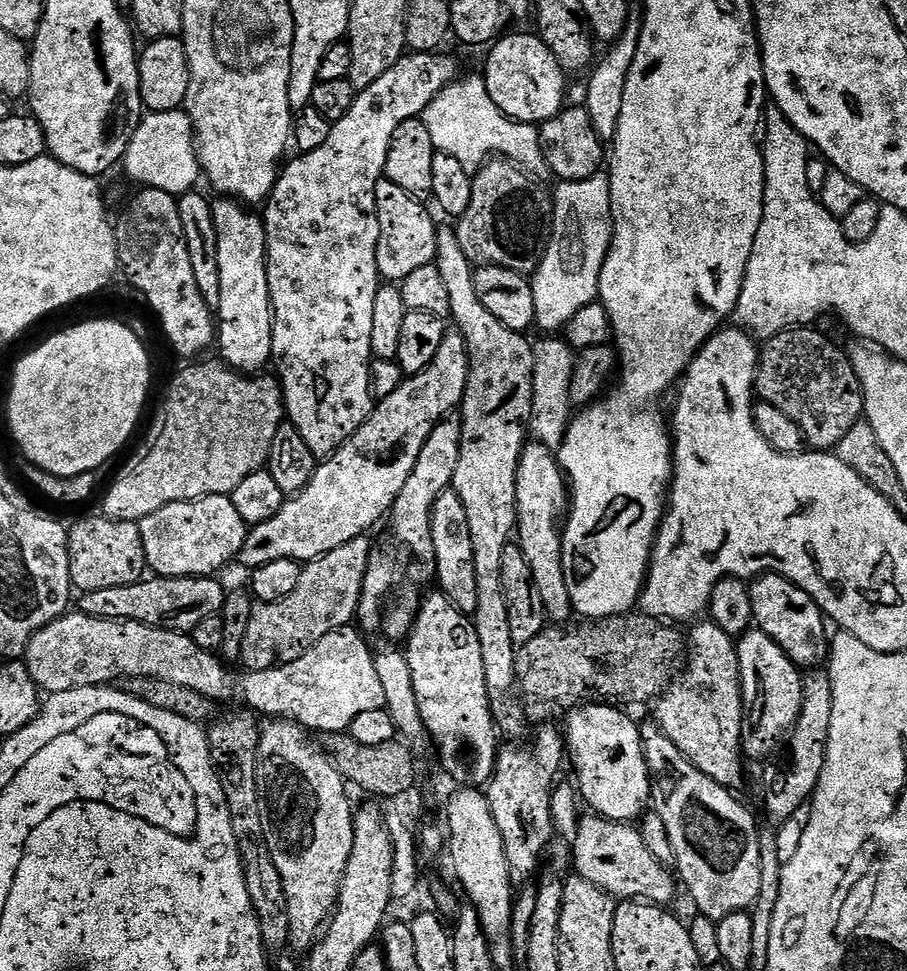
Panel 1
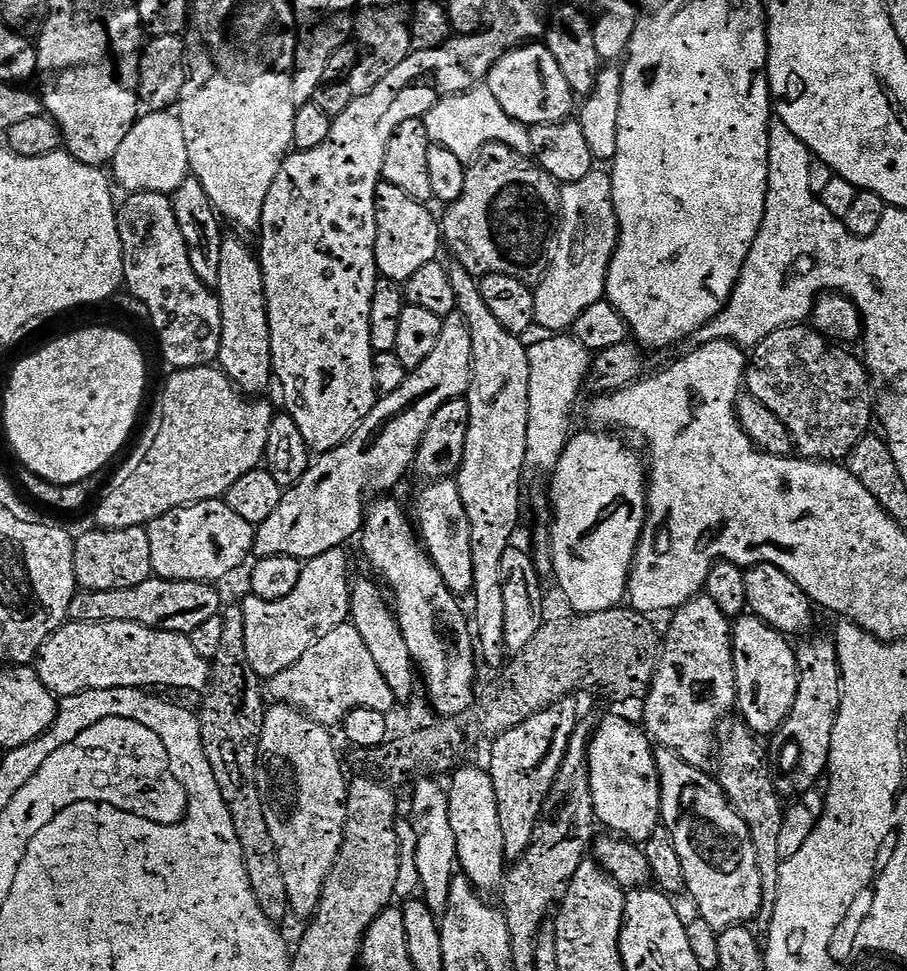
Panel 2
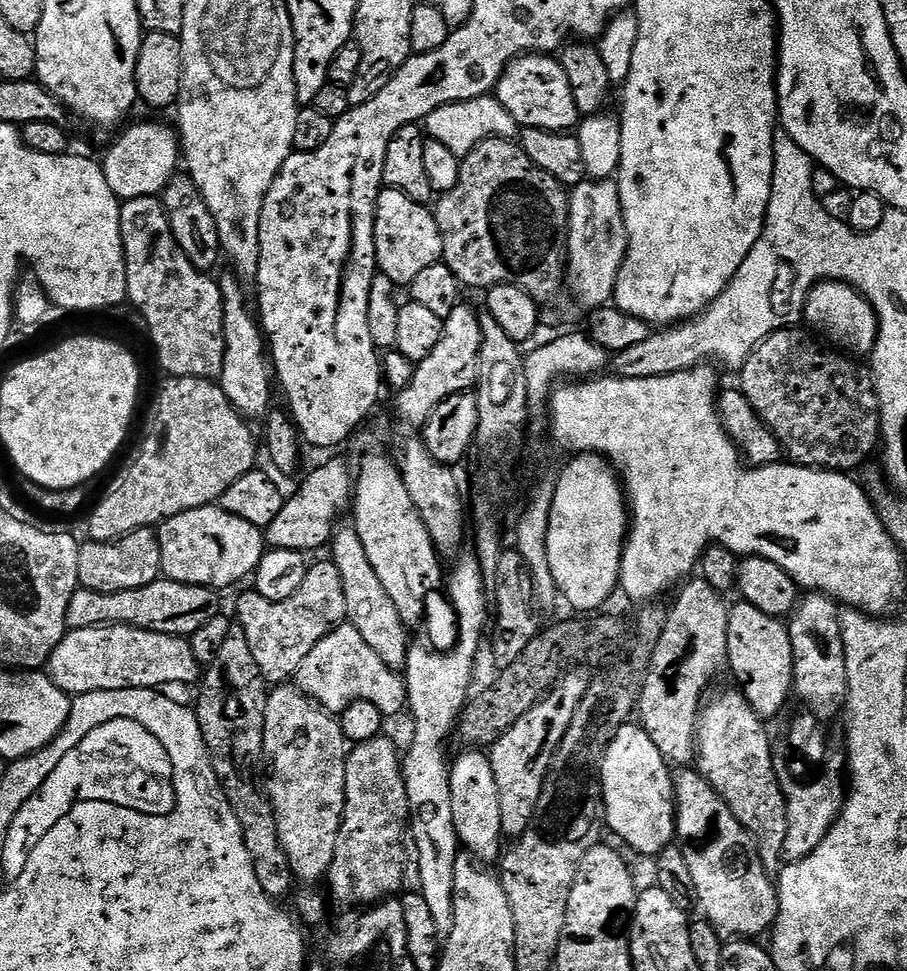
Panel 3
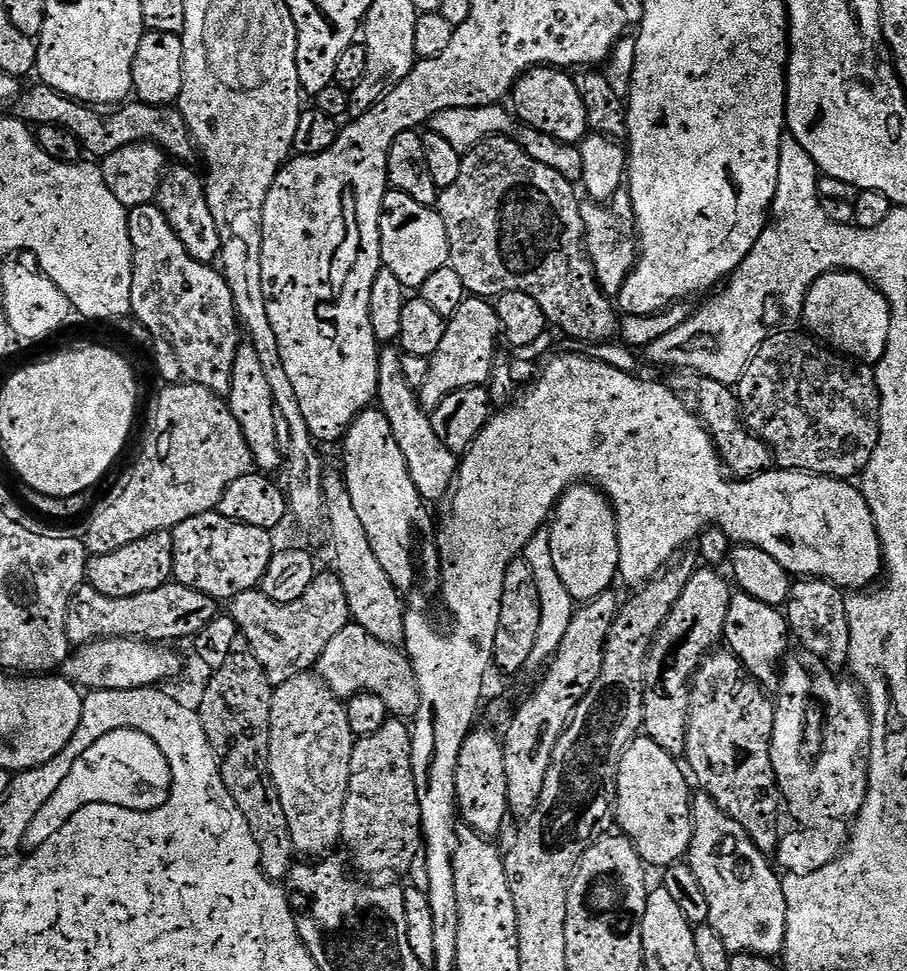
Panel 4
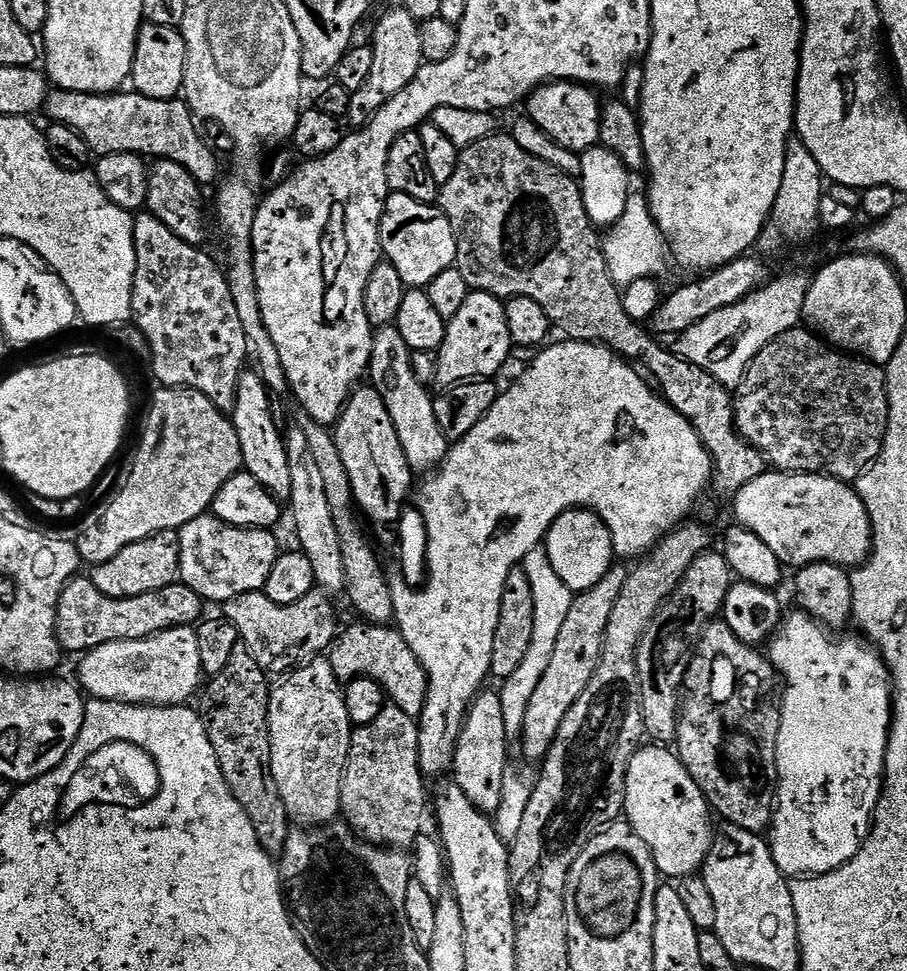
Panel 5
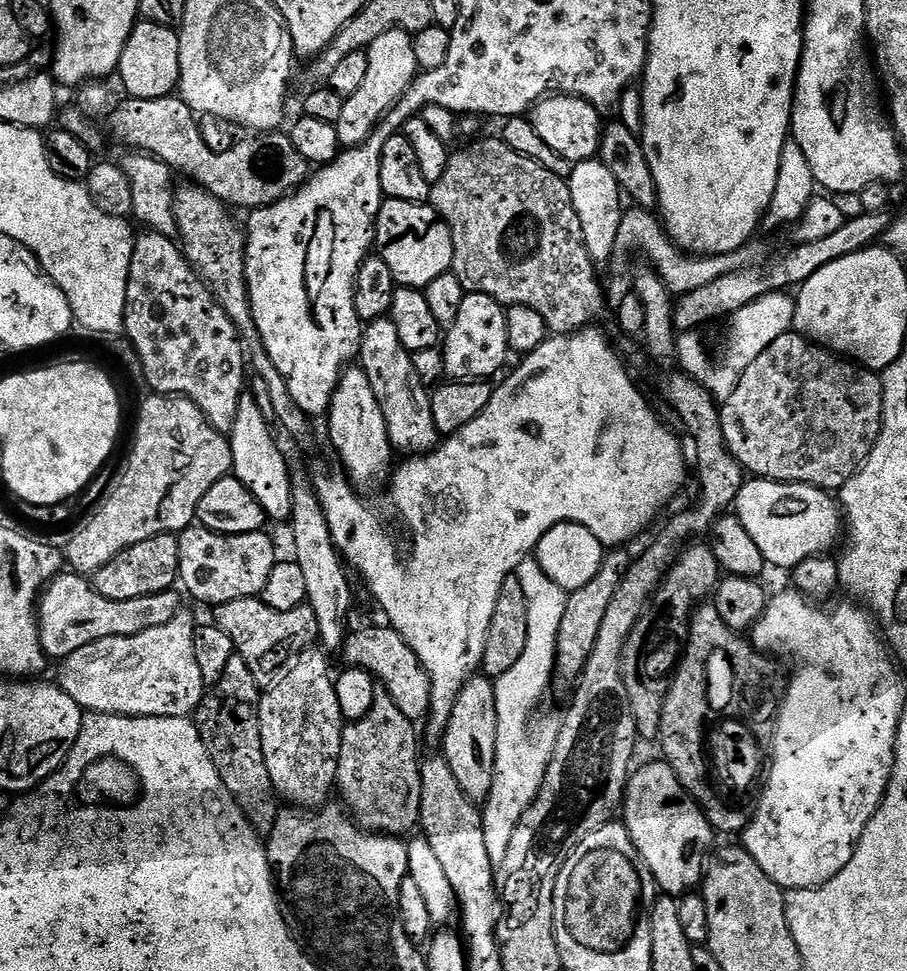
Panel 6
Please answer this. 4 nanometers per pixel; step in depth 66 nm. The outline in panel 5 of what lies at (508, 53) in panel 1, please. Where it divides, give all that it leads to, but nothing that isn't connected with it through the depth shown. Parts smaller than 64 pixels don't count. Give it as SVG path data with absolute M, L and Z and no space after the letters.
M554 80L528 93L526 116L551 140L558 142L558 146L579 154L600 144L600 107L594 95L596 94L591 87L566 80Z

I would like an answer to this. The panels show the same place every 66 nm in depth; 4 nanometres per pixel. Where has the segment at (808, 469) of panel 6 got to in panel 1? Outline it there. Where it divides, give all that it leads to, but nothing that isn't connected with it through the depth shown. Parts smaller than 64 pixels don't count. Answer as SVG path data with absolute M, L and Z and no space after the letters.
M812 326L790 328L763 341L758 352L754 392L794 421L813 449L832 450L850 434L850 426L863 417L864 395L851 355L816 330Z

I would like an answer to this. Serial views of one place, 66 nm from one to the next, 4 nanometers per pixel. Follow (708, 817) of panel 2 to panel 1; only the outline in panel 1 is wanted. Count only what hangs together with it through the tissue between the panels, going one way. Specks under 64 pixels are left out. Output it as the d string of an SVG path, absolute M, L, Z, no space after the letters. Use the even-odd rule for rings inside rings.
M645 723L640 738L644 741L644 757L648 763L648 776L652 779L650 804L666 825L676 855L675 871L683 887L684 884L688 887L696 903L695 911L713 922L735 912L748 912L760 893L762 843L751 810L739 804L729 789L695 768L680 753L678 746L660 731L659 724ZM727 836L728 856L719 852L720 840Z

